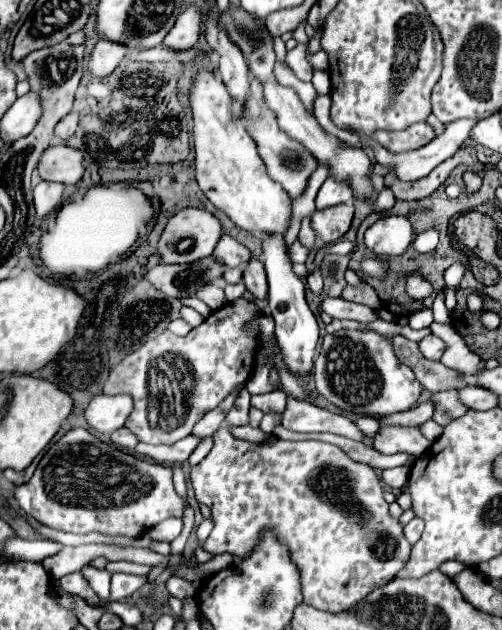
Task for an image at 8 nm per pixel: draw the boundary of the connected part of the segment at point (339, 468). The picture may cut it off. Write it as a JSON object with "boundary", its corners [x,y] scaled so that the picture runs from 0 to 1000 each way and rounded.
{"boundary":[[[442,678],[426,687],[422,716],[378,744],[378,763],[390,792],[414,802],[426,821],[426,840],[406,862],[406,875],[426,881],[458,878],[486,887],[518,862],[526,843],[542,840],[554,859],[574,868],[582,894],[594,897],[606,957],[629,967],[657,973],[701,967],[737,938],[781,922],[817,884],[817,862],[793,824],[773,814],[773,798],[761,789],[765,779],[745,744],[701,732],[669,706],[562,697],[550,703],[498,703],[462,694]]]}

